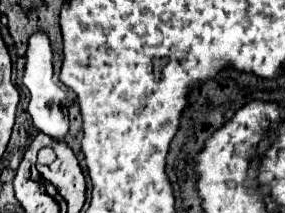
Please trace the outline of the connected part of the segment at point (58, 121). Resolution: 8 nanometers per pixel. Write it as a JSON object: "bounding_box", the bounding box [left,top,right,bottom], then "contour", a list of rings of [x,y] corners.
{"bounding_box":[23,31,69,141],"contour":[[[43,31],[33,33],[29,39],[29,47],[27,47],[27,65],[25,65],[25,75],[23,75],[23,83],[31,95],[27,111],[33,119],[33,125],[39,131],[53,137],[55,141],[63,141],[65,135],[69,133],[69,117],[67,117],[67,109],[65,109],[67,93],[53,79],[53,63],[51,61],[53,61],[53,53],[51,53],[51,43],[49,43],[47,35]]]}

